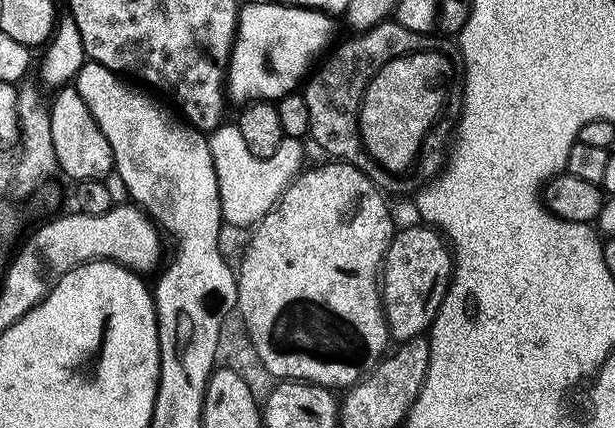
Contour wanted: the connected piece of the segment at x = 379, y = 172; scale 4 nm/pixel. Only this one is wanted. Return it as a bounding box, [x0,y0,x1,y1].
[303,21,459,193]

